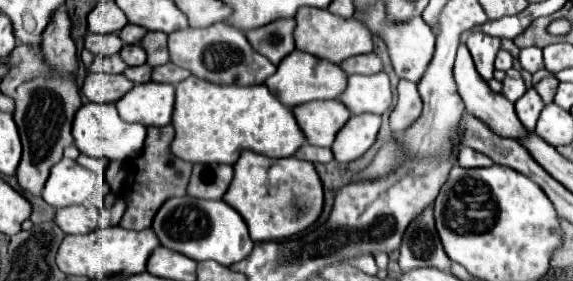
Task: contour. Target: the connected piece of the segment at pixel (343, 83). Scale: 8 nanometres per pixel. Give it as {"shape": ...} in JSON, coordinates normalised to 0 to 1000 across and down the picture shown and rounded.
{"shape":[[[511,178],[490,228],[483,235],[483,256],[462,285],[462,306],[490,356],[490,370],[511,384],[543,356],[585,356],[595,342],[595,327],[606,313],[606,263],[595,256],[588,228],[557,214],[543,192]]]}

